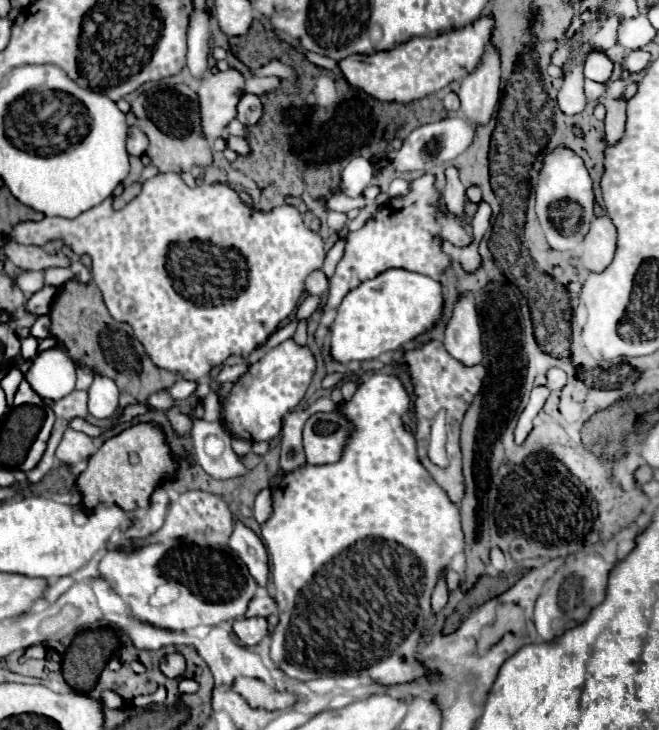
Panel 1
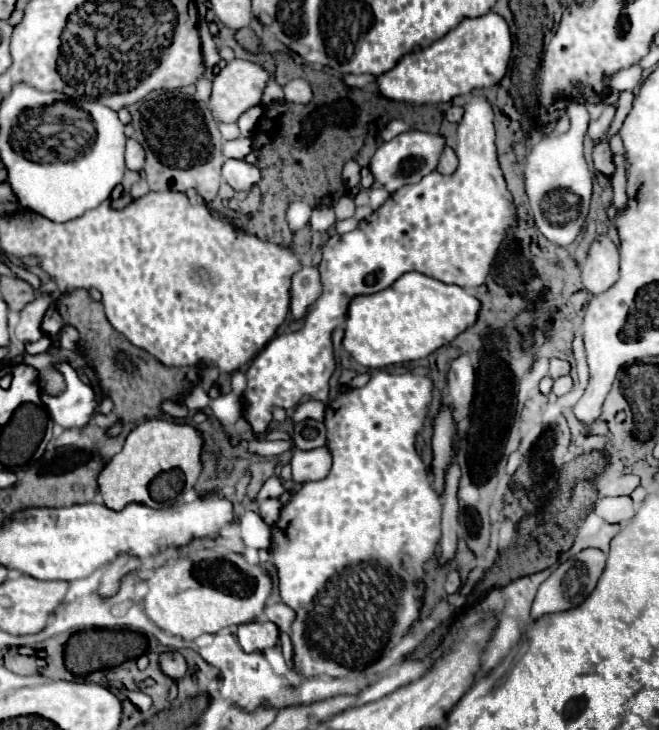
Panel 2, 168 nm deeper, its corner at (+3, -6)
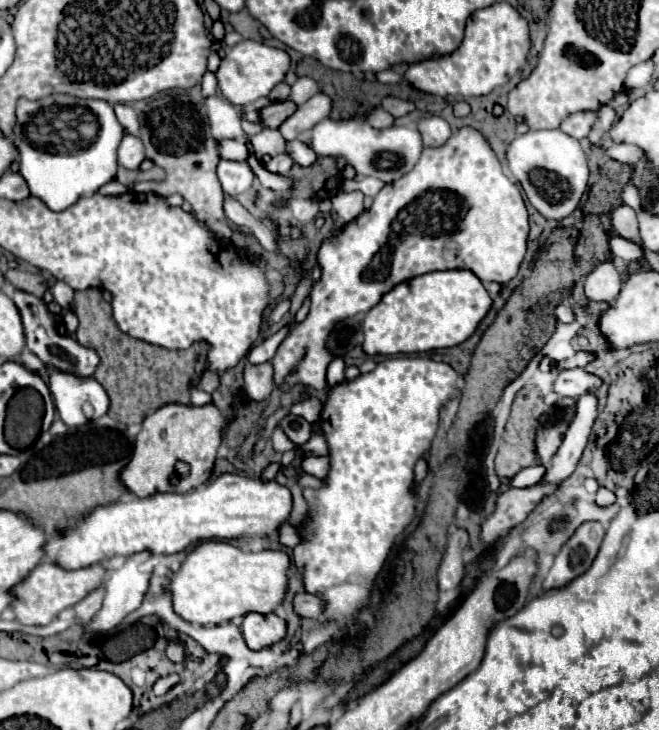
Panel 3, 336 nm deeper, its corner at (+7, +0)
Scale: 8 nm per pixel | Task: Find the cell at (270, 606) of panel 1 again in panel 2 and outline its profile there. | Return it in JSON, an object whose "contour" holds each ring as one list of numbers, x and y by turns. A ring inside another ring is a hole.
{"contour":[[279,602,279,604,269,604,269,606,265,608,263,616,265,616,267,620,271,620,271,622,277,622,277,620,287,620,289,616,293,616,293,610,291,610,287,604]]}

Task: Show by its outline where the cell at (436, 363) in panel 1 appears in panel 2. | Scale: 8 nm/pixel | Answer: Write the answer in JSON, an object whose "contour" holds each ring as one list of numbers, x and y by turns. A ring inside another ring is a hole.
{"contour":[[441,408,435,418,435,434,433,434,433,476,435,476,435,490,443,494,443,474,447,466,453,462,453,434,455,422,451,408]]}

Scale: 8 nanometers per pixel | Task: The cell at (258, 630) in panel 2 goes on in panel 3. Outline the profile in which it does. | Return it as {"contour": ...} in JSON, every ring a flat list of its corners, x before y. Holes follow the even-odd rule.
{"contour":[[245,614,243,624,243,638,251,650,261,650,279,642,285,636,285,620,275,614]]}

